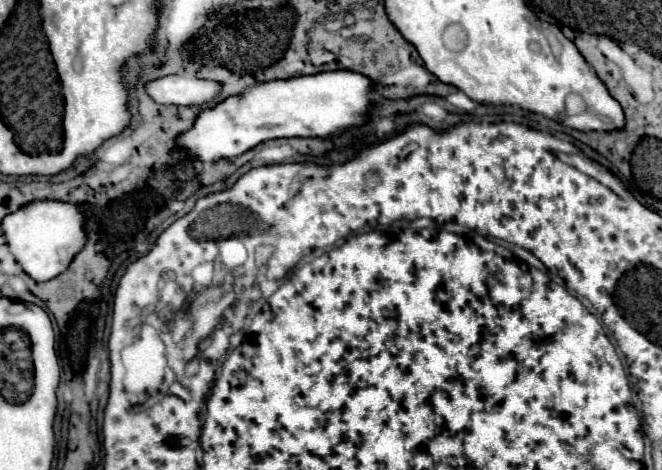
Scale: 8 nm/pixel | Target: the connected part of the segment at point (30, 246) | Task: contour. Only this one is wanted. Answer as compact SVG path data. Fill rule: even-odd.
M34 201L30 205L24 205L16 213L6 215L2 219L2 233L16 263L34 281L42 283L64 273L74 255L84 247L84 219L86 205L66 205L62 201Z

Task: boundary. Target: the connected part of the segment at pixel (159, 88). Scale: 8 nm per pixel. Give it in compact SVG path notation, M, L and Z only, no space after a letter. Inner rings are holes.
M168 75L146 85L148 95L156 103L166 105L202 105L220 93L220 83L186 75Z

